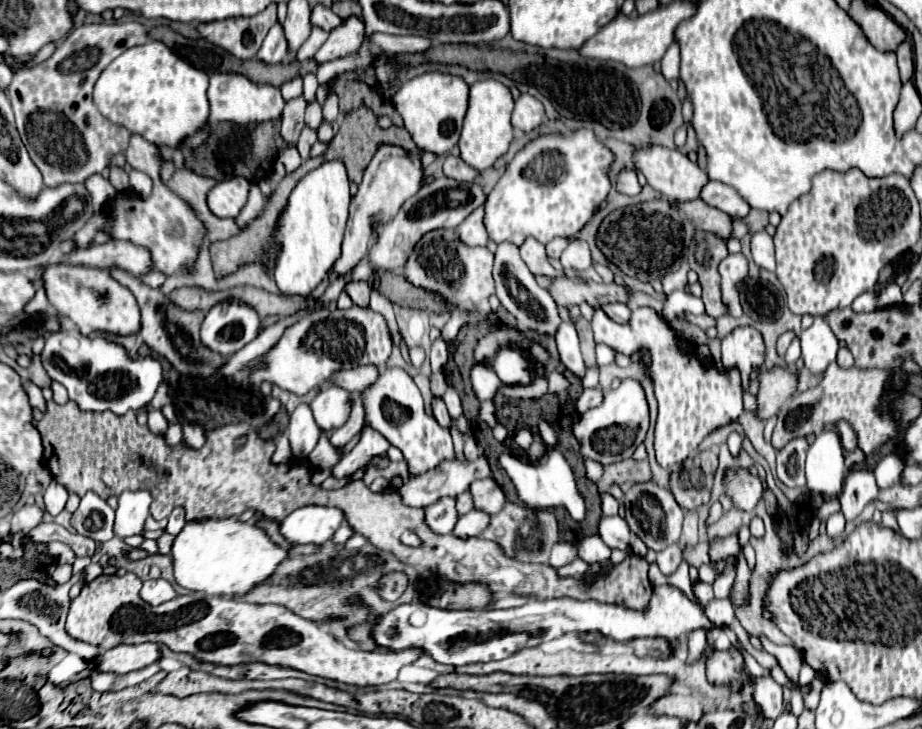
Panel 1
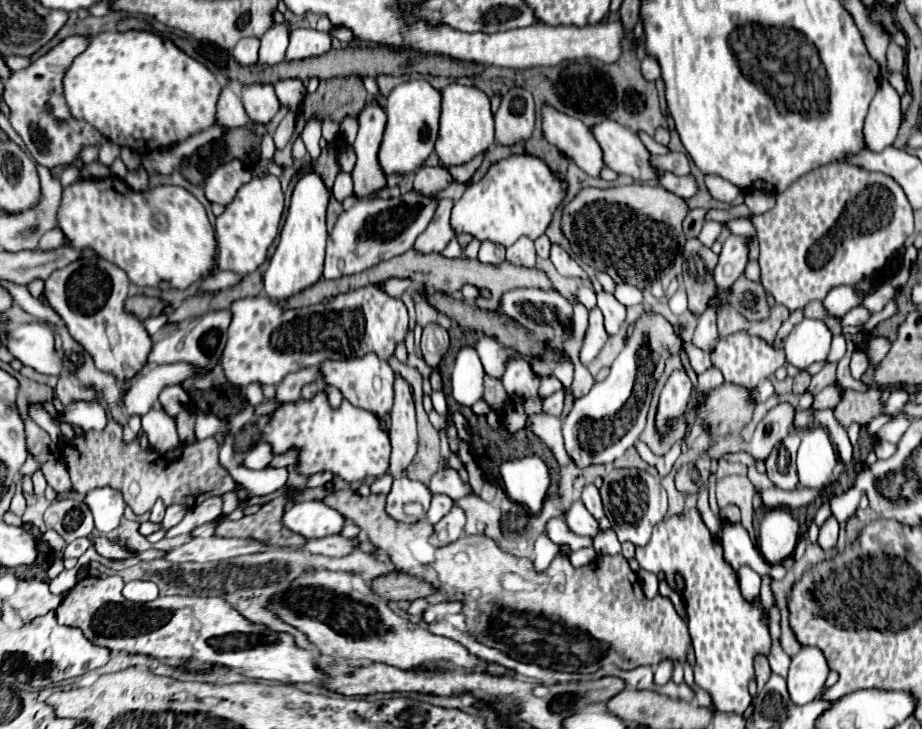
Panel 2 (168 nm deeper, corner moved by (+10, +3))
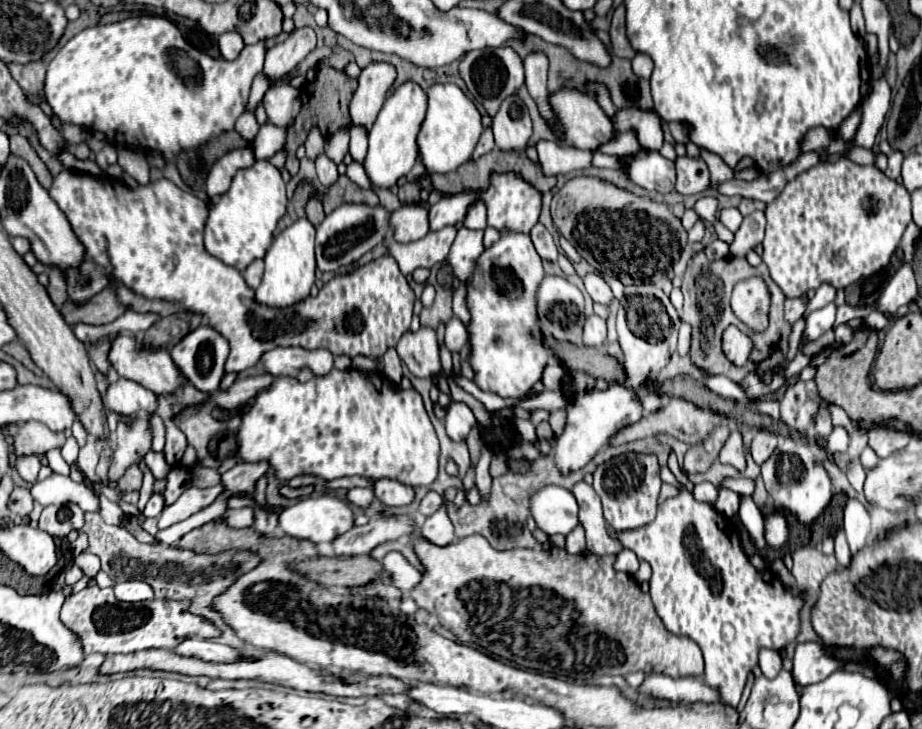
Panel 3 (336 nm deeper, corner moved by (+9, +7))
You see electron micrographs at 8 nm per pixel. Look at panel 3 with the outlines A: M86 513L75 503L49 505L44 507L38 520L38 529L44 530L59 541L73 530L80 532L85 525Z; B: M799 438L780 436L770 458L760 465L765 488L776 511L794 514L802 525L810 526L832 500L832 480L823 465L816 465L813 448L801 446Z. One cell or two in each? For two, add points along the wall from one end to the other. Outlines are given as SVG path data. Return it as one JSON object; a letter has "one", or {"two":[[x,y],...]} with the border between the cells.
{"A":"one","B":"one"}

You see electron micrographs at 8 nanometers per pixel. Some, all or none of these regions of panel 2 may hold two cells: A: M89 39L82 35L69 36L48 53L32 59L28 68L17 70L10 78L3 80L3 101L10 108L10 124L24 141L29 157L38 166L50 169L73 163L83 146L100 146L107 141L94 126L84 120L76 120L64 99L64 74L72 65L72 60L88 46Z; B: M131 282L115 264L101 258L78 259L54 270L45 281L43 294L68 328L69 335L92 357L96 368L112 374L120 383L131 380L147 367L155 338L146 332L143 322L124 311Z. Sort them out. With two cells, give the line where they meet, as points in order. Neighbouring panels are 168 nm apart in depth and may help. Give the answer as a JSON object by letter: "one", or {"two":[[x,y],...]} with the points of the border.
{"A":"one","B":"one"}

